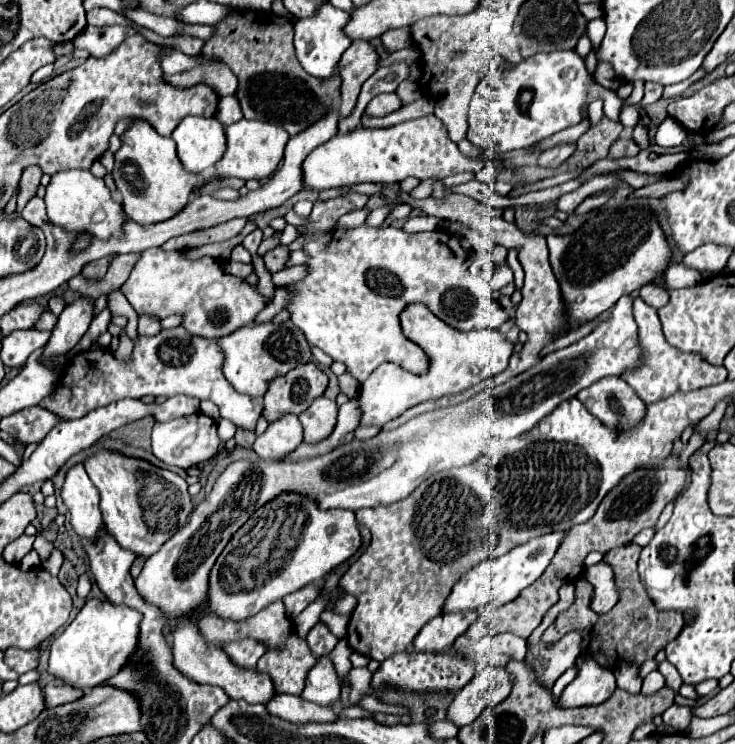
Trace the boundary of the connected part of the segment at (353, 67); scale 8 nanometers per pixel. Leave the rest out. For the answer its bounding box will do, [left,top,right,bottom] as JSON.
[338,40,378,116]

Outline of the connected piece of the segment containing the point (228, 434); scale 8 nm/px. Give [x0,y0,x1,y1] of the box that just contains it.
[218,418,236,442]

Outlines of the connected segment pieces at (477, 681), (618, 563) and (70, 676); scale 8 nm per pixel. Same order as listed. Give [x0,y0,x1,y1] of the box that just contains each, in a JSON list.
[[448,666,514,726],[544,544,684,664],[48,598,140,690]]

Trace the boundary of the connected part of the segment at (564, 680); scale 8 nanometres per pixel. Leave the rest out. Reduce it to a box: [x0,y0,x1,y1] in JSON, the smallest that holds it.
[552,668,574,704]

